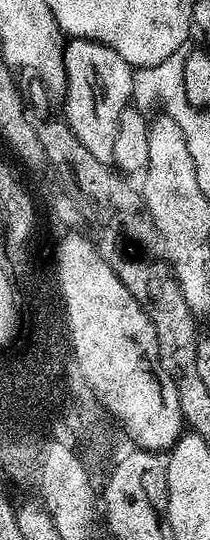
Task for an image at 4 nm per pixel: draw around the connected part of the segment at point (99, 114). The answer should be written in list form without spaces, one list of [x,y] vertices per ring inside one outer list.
[[[72,38],[64,48],[66,84],[63,121],[82,140],[82,145],[98,160],[112,162],[114,156],[114,136],[118,132],[118,116],[133,101],[132,80],[134,68],[114,48],[103,46],[101,42],[91,42],[88,38]]]

